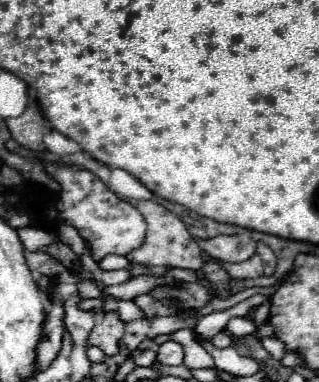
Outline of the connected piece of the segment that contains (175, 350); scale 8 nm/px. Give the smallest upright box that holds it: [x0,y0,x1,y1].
[157,340,183,366]

